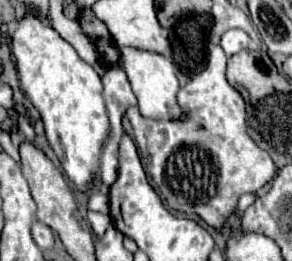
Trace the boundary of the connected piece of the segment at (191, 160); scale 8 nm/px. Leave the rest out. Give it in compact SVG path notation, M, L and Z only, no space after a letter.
M212 38L207 46L207 62L204 70L193 75L184 88L180 88L178 104L184 110L182 118L178 120L152 120L144 118L136 106L130 106L126 110L126 118L132 124L134 140L146 142L148 148L148 176L152 178L152 184L156 186L158 194L166 200L170 210L182 212L182 214L196 214L200 216L208 226L222 232L226 222L236 210L238 198L246 192L256 194L264 184L268 184L274 178L276 166L268 152L264 152L260 146L254 144L254 140L248 136L246 126L246 102L240 96L238 90L234 90L226 80L226 62L228 56L222 52L222 46L218 44L218 38Z

